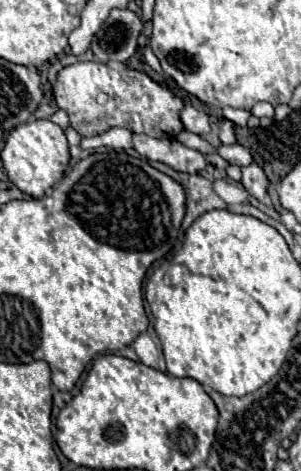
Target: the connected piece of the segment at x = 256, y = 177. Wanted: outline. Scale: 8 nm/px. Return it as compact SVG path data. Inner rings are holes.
M255 162L249 164L249 166L245 166L245 168L241 168L241 172L243 172L241 184L245 186L245 190L253 198L257 198L259 202L263 202L265 196L267 196L267 186L269 186L269 180L267 180L265 172Z

